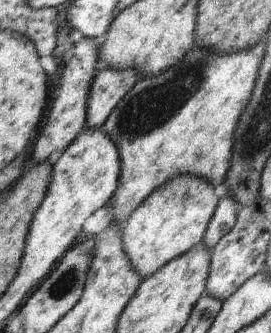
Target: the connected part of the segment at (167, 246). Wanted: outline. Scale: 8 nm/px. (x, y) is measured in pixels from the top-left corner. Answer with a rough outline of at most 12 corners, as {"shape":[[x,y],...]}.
{"shape":[[192,174],[157,187],[121,228],[143,280],[202,242],[220,200]]}

